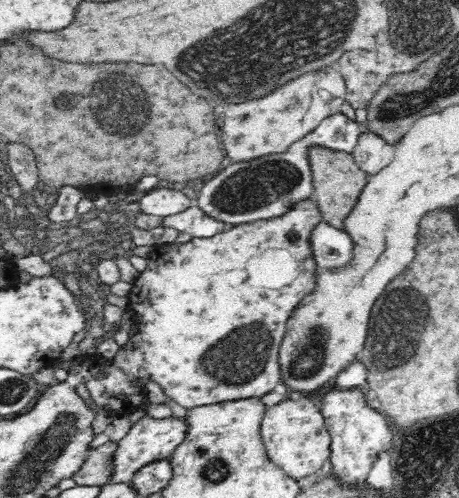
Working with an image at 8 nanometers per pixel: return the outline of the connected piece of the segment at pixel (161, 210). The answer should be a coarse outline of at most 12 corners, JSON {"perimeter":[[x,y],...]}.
{"perimeter":[[155,188],[139,202],[141,212],[162,219],[182,214],[194,200]]}

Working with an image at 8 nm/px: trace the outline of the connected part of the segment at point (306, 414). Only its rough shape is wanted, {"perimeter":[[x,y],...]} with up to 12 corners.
{"perimeter":[[288,398],[266,408],[267,455],[290,478],[330,456],[321,406]]}

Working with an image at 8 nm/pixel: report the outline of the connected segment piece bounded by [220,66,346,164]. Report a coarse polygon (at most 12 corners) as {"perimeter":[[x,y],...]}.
{"perimeter":[[341,71],[306,74],[226,108],[238,164],[284,154],[340,113]]}

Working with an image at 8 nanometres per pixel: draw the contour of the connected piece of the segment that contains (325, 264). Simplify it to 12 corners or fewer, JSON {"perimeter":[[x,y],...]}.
{"perimeter":[[320,223],[311,241],[320,270],[355,263],[346,230]]}

